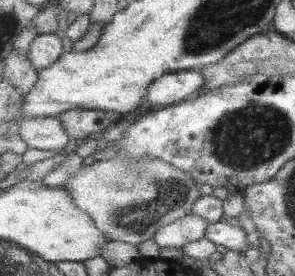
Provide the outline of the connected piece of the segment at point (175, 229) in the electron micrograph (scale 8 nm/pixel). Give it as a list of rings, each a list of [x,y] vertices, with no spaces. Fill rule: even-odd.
[[[191,213],[161,227],[153,240],[159,247],[183,250],[189,243],[203,239],[209,224],[201,216]]]

